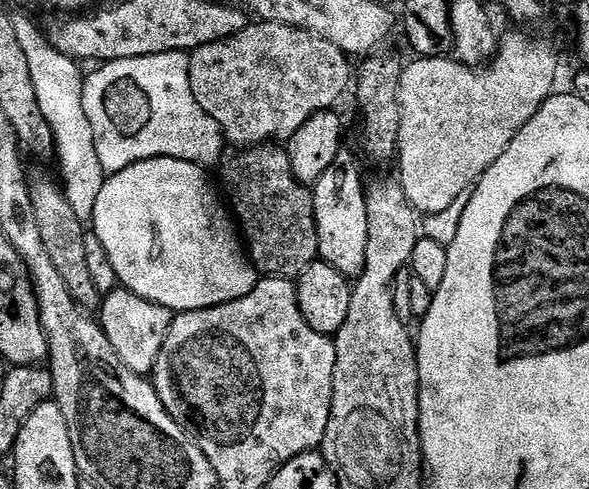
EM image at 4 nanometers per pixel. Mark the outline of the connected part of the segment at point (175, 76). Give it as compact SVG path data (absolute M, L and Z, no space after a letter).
M187 52L132 57L97 69L85 76L84 113L92 124L96 153L107 177L149 159L179 159L210 169L223 158L220 125L200 109L192 93Z

